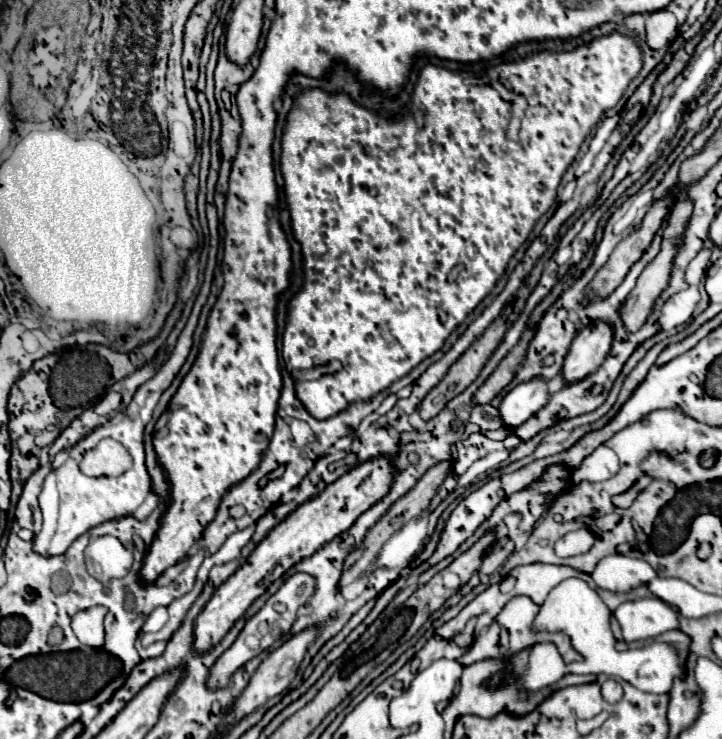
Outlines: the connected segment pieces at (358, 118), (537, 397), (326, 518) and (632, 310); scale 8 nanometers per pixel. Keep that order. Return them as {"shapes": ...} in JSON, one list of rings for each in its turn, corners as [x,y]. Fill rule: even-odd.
{"shapes":[[[[618,32],[596,38],[590,46],[580,46],[572,52],[562,52],[562,54],[540,52],[520,62],[500,64],[492,68],[492,70],[498,70],[498,76],[504,76],[506,88],[524,96],[530,104],[530,108],[526,110],[526,116],[522,118],[518,140],[506,138],[508,116],[510,116],[508,102],[504,102],[492,86],[488,84],[466,86],[462,72],[450,72],[432,64],[424,66],[424,70],[420,72],[420,78],[412,94],[414,96],[412,108],[400,122],[384,120],[376,116],[374,112],[356,106],[354,102],[350,102],[346,94],[330,96],[322,90],[306,90],[298,94],[296,106],[288,114],[288,122],[282,134],[280,170],[286,182],[284,194],[286,194],[286,202],[288,202],[290,216],[292,216],[294,236],[302,244],[302,252],[304,252],[304,276],[306,278],[304,278],[304,288],[290,302],[288,324],[286,324],[284,338],[282,338],[282,358],[286,362],[286,368],[290,372],[296,372],[292,374],[296,380],[296,396],[302,400],[302,404],[314,418],[318,420],[330,418],[352,402],[368,400],[376,396],[378,392],[388,388],[392,382],[406,376],[424,358],[432,356],[436,350],[442,348],[450,332],[492,292],[498,278],[504,274],[508,260],[526,242],[536,220],[554,204],[556,188],[562,180],[562,174],[576,158],[584,138],[590,134],[592,126],[600,120],[600,116],[606,110],[616,106],[626,86],[640,72],[640,68],[642,68],[642,52],[638,44],[632,38],[618,34]],[[392,138],[398,138],[398,142],[392,144]]],[[[540,378],[518,384],[500,404],[500,418],[506,428],[518,428],[548,402],[548,384]]],[[[380,456],[380,458],[374,458],[374,460],[354,466],[342,478],[328,484],[322,494],[318,494],[316,498],[298,506],[286,520],[282,520],[256,546],[256,550],[250,554],[250,558],[222,586],[216,588],[214,596],[208,600],[204,610],[194,620],[192,646],[198,654],[212,650],[230,632],[230,628],[236,624],[236,620],[240,616],[244,616],[248,606],[260,594],[264,594],[268,590],[268,586],[274,580],[278,580],[288,568],[298,564],[302,558],[312,556],[320,546],[324,546],[338,534],[346,532],[362,512],[366,512],[374,502],[378,502],[388,492],[392,476],[394,476],[394,468],[378,470],[378,466],[392,466],[392,462],[390,462],[390,458]]],[[[664,232],[664,242],[660,254],[644,268],[634,290],[624,300],[624,308],[620,308],[620,318],[628,332],[636,332],[652,312],[652,306],[660,292],[668,286],[670,280],[670,264],[676,254],[676,244],[680,242],[678,232]]]]}

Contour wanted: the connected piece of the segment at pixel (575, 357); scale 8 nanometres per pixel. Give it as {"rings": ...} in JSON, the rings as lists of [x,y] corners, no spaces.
{"rings":[[[592,322],[572,340],[570,352],[562,366],[562,380],[576,384],[596,372],[610,352],[614,330],[604,322]]]}

